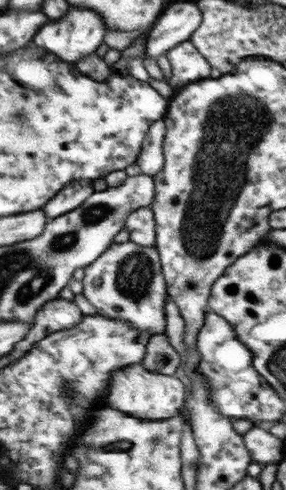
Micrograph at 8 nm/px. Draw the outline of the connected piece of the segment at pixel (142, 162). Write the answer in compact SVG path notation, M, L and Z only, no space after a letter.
M163 119L156 121L149 126L149 130L136 163L142 173L153 177L163 170L163 164L165 164L165 155L163 155L163 144L167 133L165 121Z

